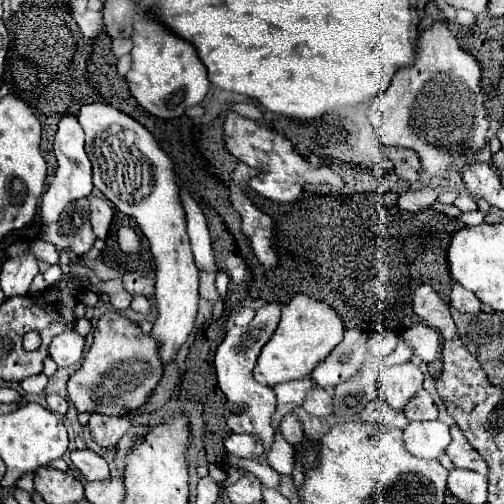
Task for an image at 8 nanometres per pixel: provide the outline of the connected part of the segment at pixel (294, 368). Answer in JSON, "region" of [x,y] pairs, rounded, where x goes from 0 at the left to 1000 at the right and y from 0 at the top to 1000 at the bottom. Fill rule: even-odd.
{"region":[[[583,585],[575,601],[560,605],[560,633],[540,661],[536,677],[520,688],[520,700],[504,728],[504,748],[512,760],[544,768],[563,756],[603,752],[619,740],[627,720],[643,716],[655,696],[679,677],[683,649],[675,629],[639,597],[611,585]]]}

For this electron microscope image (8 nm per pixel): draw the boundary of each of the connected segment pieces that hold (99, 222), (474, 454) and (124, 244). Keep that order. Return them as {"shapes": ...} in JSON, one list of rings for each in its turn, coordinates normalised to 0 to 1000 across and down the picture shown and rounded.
{"shapes":[[[[179,387],[175,399],[179,399],[179,442],[183,442],[183,454],[187,454],[187,466],[194,474],[210,474],[226,419],[222,419],[222,411],[210,395]]],[[[909,843],[893,847],[893,863],[897,863],[897,875],[885,887],[885,903],[893,907],[893,915],[901,919],[901,927],[937,931],[937,935],[948,935],[948,938],[964,942],[968,938],[964,919],[956,915],[956,907],[948,903],[948,895],[940,895],[937,883],[925,875],[925,867],[917,863],[917,855],[913,855]]],[[[238,450],[234,454],[234,486],[250,502],[270,502],[278,494],[278,478],[274,478],[270,458],[258,450]]]]}

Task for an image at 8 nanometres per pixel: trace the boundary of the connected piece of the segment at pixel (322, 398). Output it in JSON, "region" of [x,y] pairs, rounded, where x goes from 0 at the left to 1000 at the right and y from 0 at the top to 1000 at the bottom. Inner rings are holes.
{"region":[[[623,764],[619,772],[615,772],[615,780],[611,780],[611,788],[603,792],[603,804],[599,804],[603,812],[607,812],[607,819],[615,819],[615,823],[627,823],[627,827],[651,827],[651,823],[659,823],[659,788],[655,788],[655,780],[647,780],[639,768],[631,768],[631,764]]]}

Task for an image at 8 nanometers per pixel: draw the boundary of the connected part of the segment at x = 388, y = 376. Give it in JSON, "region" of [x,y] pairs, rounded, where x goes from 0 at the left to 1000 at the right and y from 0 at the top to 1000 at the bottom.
{"region":[[[813,716],[770,728],[750,744],[750,768],[758,784],[790,815],[798,815],[802,804],[837,772],[837,756],[837,736]]]}

